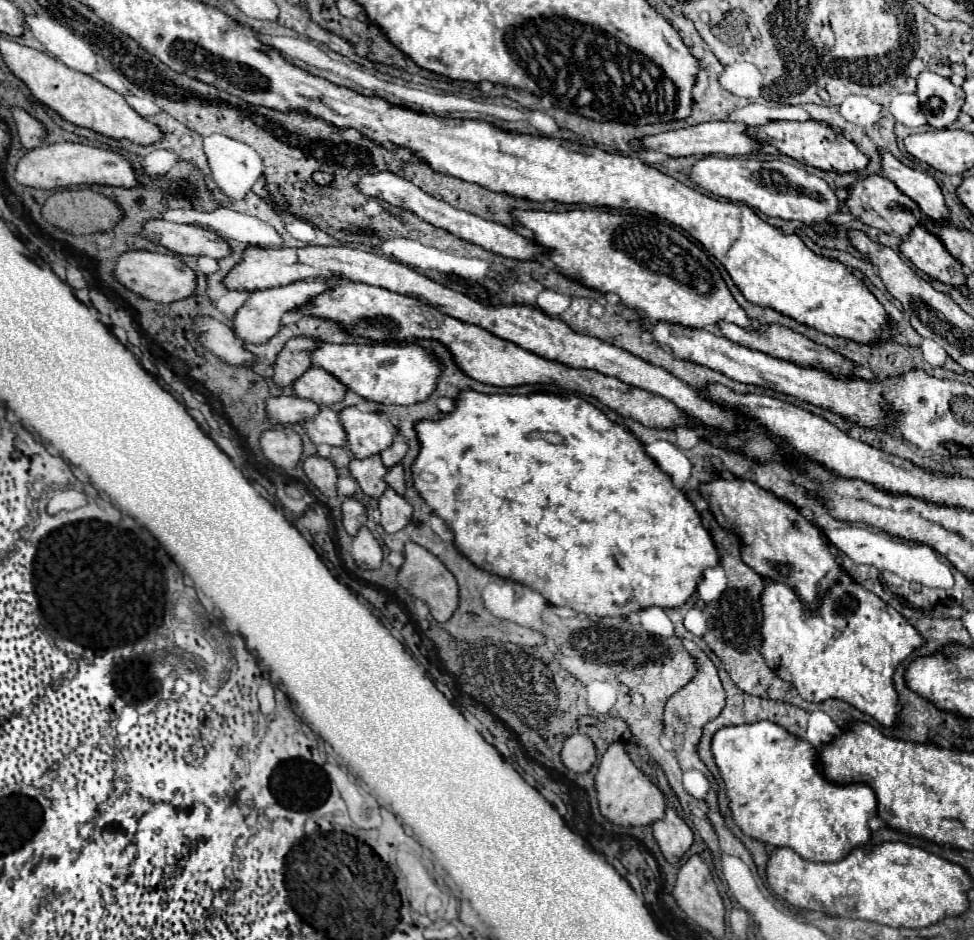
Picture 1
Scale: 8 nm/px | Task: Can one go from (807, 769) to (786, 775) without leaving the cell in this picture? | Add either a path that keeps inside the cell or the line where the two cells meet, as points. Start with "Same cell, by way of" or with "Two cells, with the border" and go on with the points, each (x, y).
Same cell, by way of (804, 765)

